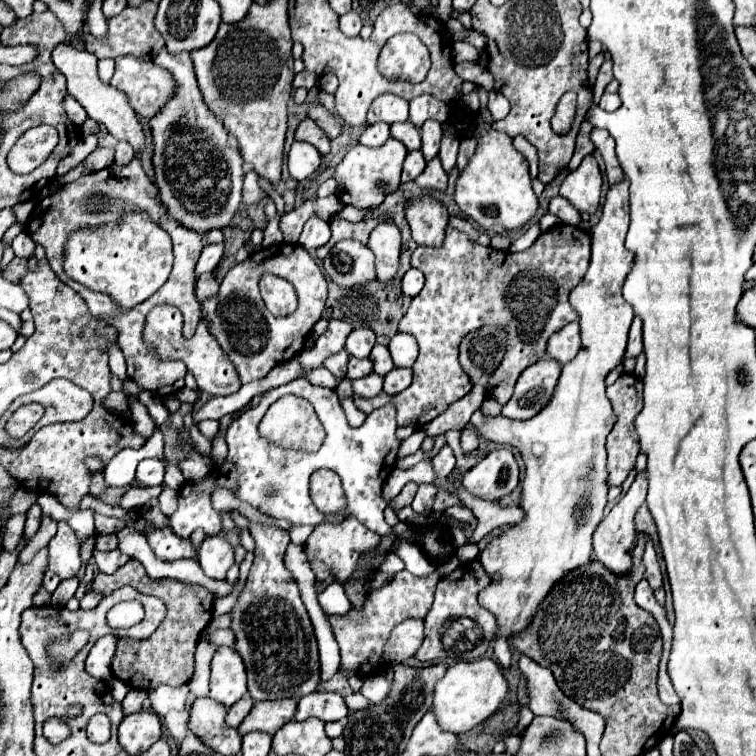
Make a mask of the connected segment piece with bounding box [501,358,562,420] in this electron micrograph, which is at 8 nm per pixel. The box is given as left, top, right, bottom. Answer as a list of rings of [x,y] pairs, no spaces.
[[[554,358],[538,360],[528,366],[518,382],[512,398],[502,408],[501,414],[514,420],[528,420],[536,416],[552,398],[558,378],[562,372],[562,364]]]

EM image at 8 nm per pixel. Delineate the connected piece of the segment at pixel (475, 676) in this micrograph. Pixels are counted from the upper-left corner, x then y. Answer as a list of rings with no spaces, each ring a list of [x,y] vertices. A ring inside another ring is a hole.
[[[484,658],[474,662],[458,662],[450,666],[444,678],[436,684],[434,712],[444,730],[462,734],[494,716],[500,710],[506,696],[508,696],[508,680],[504,678],[500,666],[494,660]]]

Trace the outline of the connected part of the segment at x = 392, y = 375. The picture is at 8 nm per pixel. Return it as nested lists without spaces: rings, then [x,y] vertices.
[[[394,368],[384,376],[384,392],[386,394],[400,394],[408,384],[412,382],[412,370],[410,368]]]

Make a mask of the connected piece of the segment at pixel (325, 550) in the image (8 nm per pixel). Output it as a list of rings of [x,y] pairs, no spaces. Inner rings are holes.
[[[344,516],[340,522],[318,524],[310,534],[310,540],[306,542],[308,562],[312,564],[316,580],[320,582],[318,590],[324,590],[332,582],[344,584],[352,576],[362,550],[372,550],[378,542],[380,542],[380,536],[374,532],[368,532],[368,528],[364,528],[354,516]]]

